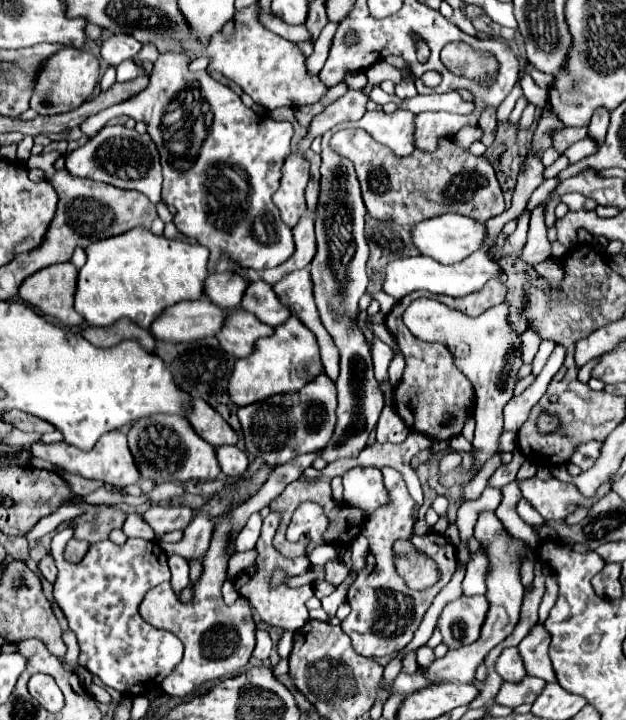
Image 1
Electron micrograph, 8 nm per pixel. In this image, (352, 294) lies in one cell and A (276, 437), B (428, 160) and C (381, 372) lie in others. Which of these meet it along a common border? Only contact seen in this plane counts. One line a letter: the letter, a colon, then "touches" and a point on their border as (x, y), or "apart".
A: touches (335, 417)
B: touches (354, 170)
C: touches (373, 365)

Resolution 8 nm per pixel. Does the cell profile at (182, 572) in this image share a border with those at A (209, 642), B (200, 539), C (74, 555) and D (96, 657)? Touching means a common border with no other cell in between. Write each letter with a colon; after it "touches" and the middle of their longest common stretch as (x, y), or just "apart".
A: touches (172, 589)
B: touches (179, 555)
C: apart
D: touches (168, 567)

